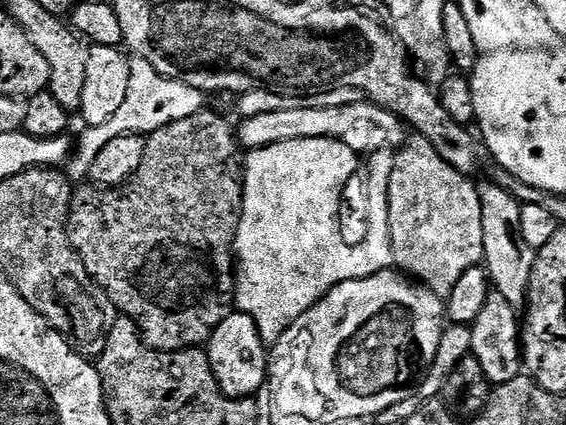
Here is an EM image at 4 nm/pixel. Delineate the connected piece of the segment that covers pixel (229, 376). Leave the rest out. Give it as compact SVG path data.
M231 313L227 316L209 338L207 350L211 373L224 395L230 395L233 399L247 399L256 396L261 386L266 386L269 373L267 345L249 315Z

